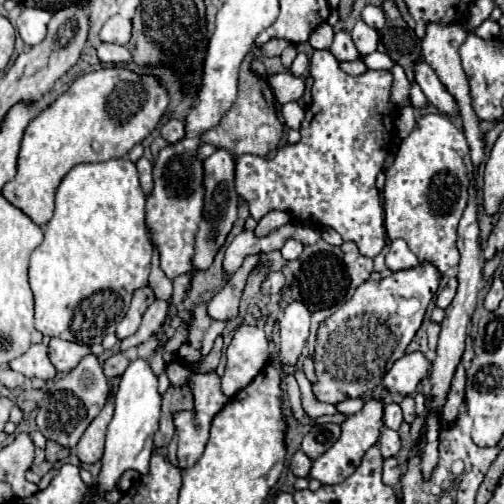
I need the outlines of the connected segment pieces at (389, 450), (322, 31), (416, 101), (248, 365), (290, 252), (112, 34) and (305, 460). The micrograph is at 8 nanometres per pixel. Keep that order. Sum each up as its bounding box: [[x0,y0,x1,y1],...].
[[379,428,401,458],[309,22,333,50],[410,82,428,108],[223,326,267,398],[281,240,303,260],[99,16,131,46],[291,452,311,478]]

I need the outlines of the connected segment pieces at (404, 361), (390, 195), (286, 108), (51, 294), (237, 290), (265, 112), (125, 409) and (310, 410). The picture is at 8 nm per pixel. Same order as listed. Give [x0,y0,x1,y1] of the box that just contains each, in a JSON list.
[[383,352,431,394],[383,114,475,274],[283,102,305,130],[29,158,151,344],[207,256,259,322],[201,56,283,156],[87,360,161,502],[295,370,337,418]]

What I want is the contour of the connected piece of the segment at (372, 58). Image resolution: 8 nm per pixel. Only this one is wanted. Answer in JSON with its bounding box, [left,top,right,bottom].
[363,52,393,70]

